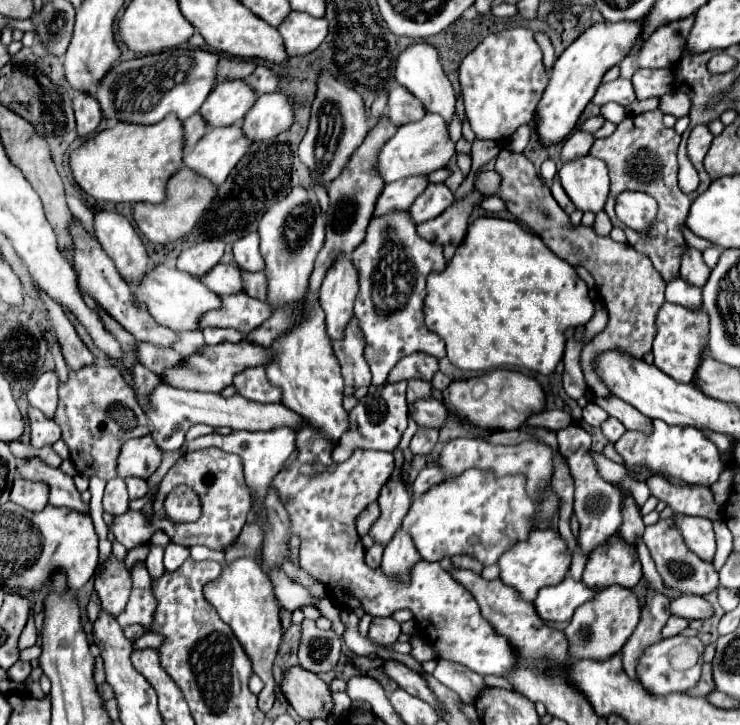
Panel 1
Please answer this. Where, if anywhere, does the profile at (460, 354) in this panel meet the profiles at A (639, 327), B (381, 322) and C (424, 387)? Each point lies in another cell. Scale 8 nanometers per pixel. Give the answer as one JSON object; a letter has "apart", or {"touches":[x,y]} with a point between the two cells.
{"A":{"touches":[545,243]},"B":{"touches":[423,309]},"C":"apart"}

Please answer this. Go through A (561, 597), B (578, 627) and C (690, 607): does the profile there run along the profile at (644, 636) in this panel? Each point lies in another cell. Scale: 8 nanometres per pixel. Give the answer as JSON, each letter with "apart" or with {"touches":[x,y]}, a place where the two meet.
{"A":"apart","B":{"touches":[634,629]},"C":{"touches":[670,608]}}

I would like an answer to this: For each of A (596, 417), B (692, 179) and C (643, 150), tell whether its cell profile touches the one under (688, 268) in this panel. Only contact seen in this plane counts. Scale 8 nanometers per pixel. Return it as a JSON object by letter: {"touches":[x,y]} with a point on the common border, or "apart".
{"A":"apart","B":"apart","C":{"touches":[680,261]}}

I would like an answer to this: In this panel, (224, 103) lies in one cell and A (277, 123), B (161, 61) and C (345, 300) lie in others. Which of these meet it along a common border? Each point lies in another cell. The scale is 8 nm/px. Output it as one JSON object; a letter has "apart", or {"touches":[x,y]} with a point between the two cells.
{"A":{"touches":[249,109]},"B":{"touches":[207,97]},"C":"apart"}

